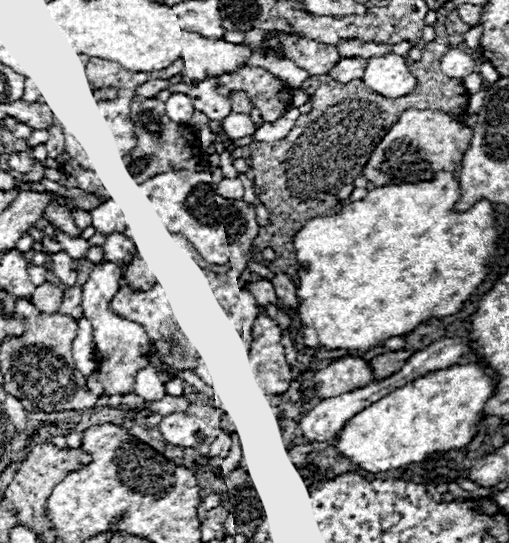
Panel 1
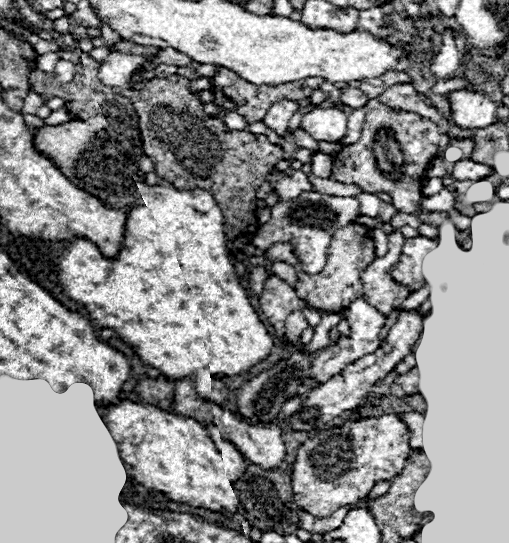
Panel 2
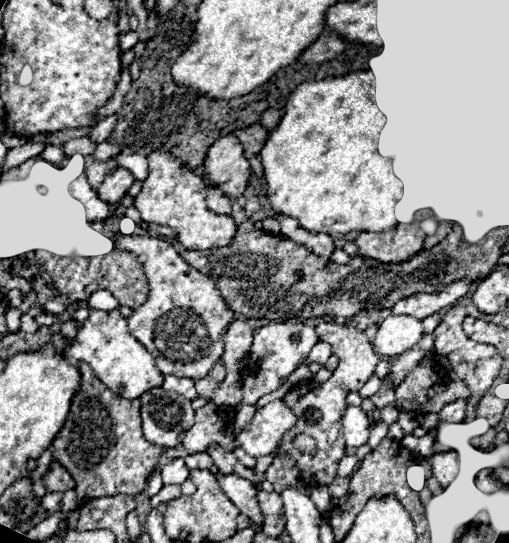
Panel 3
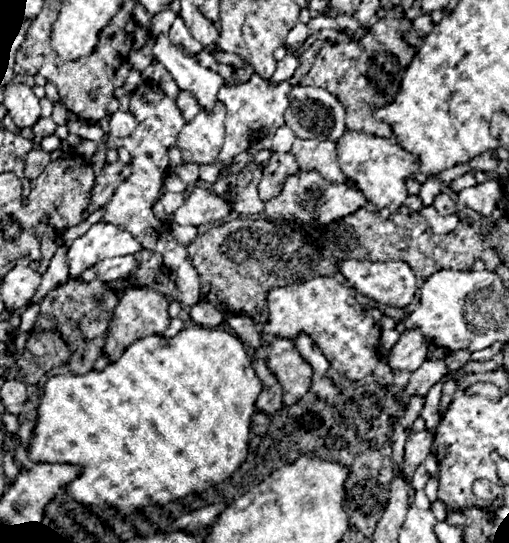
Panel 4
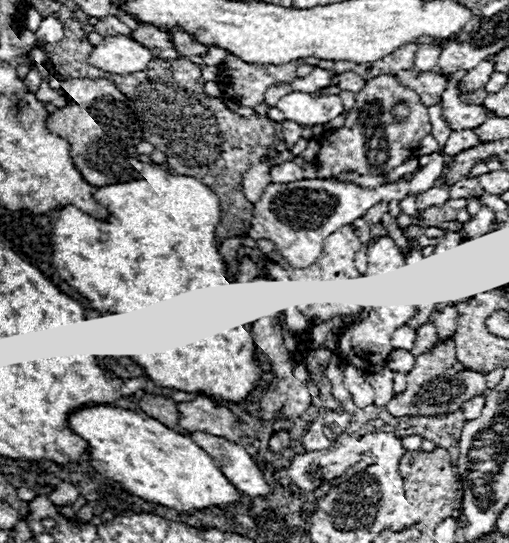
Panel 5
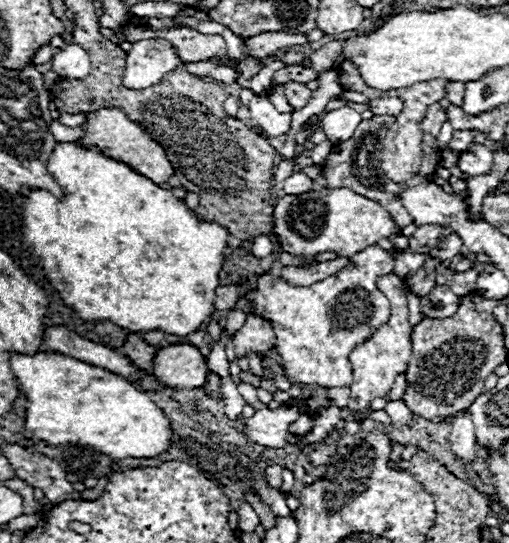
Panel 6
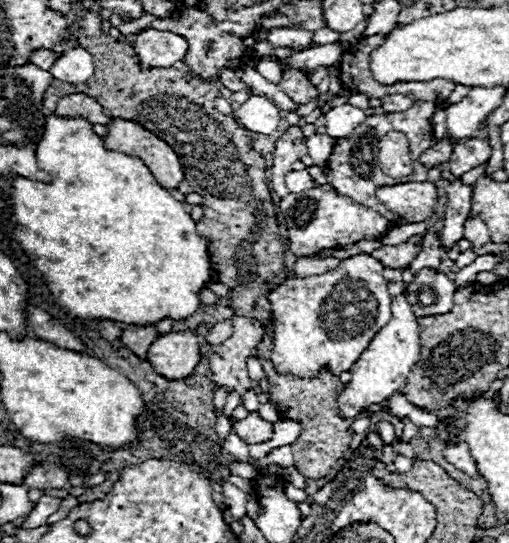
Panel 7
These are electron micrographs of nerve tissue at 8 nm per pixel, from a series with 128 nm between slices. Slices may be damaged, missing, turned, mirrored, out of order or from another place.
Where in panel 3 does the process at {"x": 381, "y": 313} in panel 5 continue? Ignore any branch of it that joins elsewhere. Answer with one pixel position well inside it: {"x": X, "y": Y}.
{"x": 117, "y": 359}

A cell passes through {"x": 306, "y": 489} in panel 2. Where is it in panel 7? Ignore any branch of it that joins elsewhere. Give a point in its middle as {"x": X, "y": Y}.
{"x": 355, "y": 496}

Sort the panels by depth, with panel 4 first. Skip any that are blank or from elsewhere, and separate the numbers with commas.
4, 3, 7, 6, 1, 5, 2

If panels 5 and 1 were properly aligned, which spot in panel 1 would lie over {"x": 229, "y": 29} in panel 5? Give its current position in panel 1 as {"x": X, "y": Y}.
{"x": 296, "y": 50}

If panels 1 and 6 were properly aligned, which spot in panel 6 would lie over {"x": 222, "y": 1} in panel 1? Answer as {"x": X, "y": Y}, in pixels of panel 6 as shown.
{"x": 311, "y": 1}

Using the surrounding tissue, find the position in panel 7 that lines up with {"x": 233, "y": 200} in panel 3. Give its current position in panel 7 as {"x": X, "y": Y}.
{"x": 200, "y": 322}

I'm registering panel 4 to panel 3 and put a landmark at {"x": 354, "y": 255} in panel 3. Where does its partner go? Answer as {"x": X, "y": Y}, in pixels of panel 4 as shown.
{"x": 160, "y": 307}

